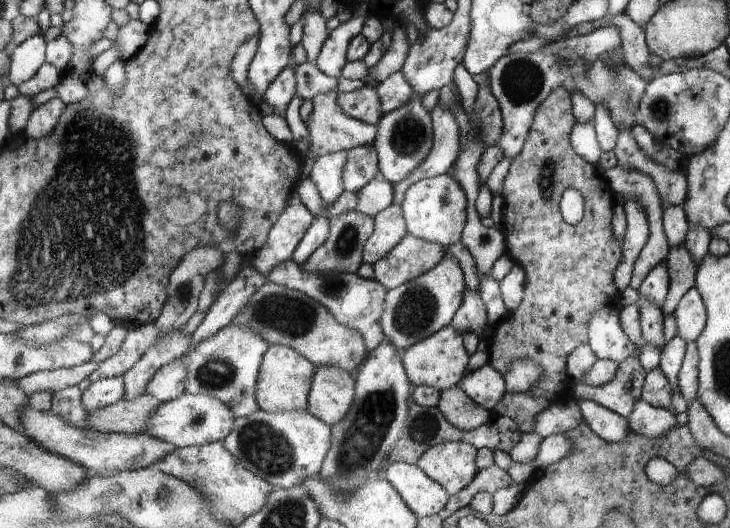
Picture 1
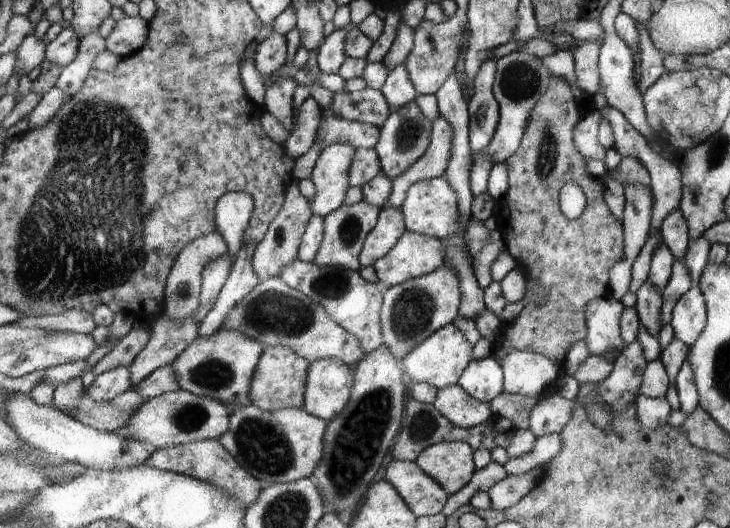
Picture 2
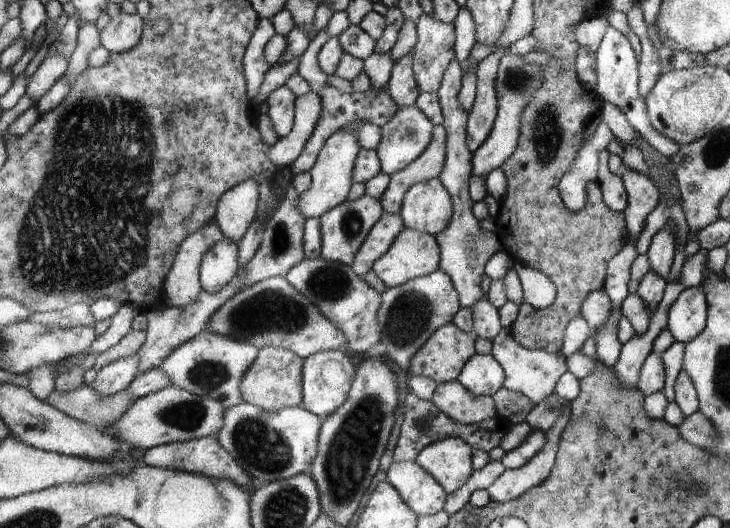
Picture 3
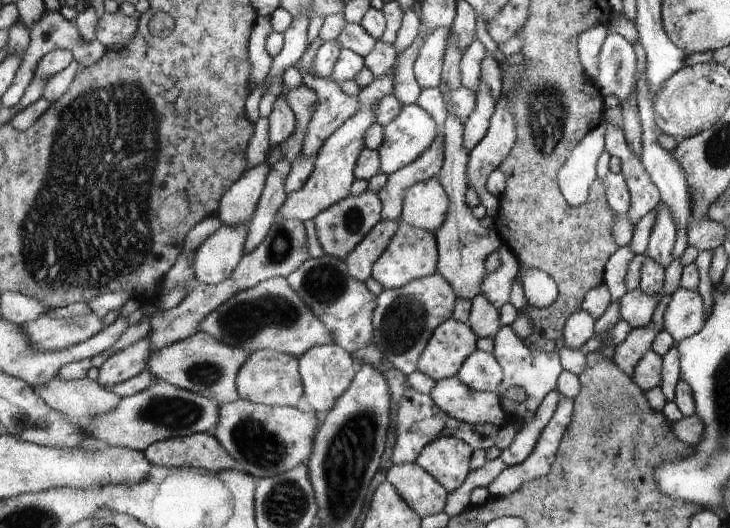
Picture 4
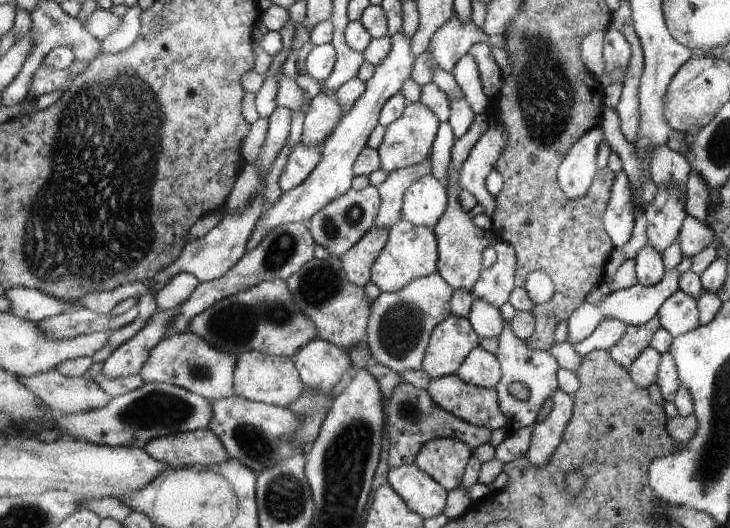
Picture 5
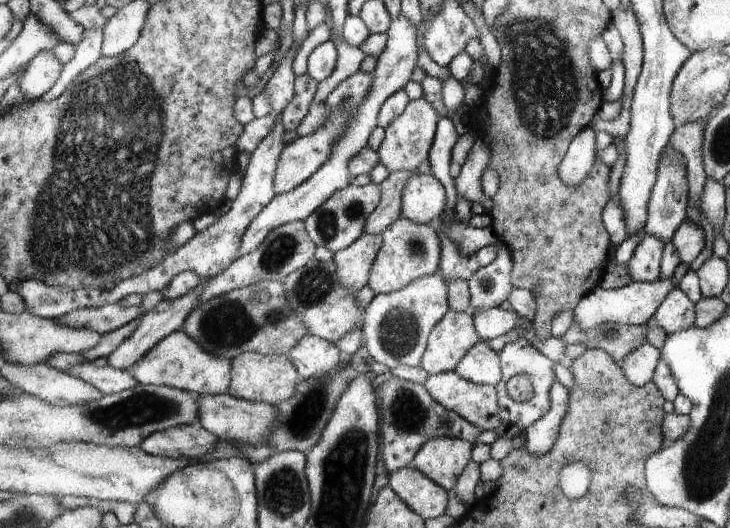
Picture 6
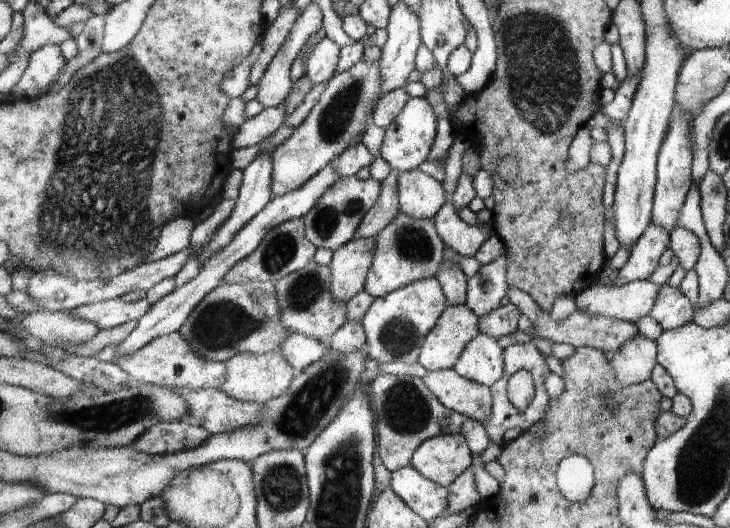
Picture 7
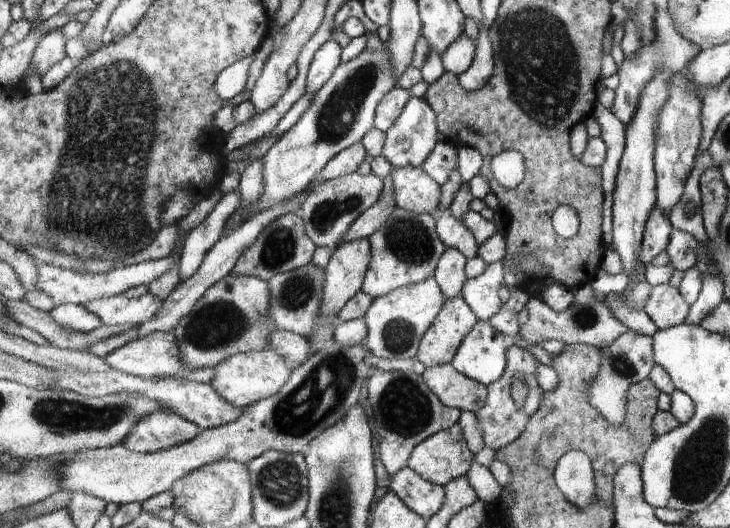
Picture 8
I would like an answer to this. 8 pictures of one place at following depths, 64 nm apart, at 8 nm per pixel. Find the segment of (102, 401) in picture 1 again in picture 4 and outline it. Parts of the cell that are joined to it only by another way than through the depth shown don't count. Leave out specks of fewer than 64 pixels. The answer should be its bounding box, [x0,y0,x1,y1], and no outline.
[97,337,151,391]

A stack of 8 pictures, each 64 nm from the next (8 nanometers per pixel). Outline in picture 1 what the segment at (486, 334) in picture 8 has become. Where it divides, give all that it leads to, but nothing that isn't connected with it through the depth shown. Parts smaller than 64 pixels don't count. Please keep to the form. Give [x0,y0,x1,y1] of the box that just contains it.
[459,363,508,414]

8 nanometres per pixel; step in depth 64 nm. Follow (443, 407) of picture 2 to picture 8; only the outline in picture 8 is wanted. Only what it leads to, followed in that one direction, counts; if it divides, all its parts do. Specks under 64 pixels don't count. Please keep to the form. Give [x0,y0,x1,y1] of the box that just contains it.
[425,364,488,414]

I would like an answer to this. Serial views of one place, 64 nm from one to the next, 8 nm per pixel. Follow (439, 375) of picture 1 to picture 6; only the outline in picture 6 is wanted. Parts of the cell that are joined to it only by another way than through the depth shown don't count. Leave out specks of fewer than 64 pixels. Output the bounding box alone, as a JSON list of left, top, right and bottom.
[422,311,482,375]

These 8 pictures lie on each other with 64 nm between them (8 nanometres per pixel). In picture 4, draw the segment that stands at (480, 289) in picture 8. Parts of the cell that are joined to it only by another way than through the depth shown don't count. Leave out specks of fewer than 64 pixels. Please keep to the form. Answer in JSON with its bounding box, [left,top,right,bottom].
[481,244,520,309]

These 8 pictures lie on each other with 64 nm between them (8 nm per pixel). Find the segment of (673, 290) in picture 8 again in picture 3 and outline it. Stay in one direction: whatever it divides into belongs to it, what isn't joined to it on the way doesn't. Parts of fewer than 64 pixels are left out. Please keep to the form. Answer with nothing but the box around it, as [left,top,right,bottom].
[668,287,706,345]

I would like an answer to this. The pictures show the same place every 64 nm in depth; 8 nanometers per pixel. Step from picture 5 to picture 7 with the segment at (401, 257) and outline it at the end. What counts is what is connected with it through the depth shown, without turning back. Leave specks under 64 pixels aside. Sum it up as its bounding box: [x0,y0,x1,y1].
[366,210,446,299]

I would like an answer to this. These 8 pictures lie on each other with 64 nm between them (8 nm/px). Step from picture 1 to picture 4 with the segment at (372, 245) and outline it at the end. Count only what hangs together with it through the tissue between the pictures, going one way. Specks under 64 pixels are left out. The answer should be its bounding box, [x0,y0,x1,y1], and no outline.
[346,220,400,282]

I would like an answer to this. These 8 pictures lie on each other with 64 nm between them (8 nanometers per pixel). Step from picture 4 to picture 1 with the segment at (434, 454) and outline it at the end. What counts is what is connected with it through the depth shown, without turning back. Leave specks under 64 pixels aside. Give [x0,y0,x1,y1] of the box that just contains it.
[418,441,479,497]

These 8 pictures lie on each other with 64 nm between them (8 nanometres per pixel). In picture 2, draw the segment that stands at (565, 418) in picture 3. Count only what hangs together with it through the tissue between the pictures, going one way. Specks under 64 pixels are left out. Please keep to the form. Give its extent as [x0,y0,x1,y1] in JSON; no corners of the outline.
[488,466,547,510]

